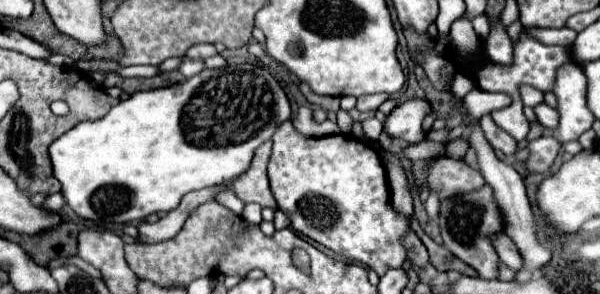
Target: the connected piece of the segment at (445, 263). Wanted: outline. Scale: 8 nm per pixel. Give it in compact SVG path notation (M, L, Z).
M412 217L412 229L418 233L418 237L422 239L422 243L426 245L426 249L428 249L428 253L430 253L430 263L432 263L438 271L456 269L456 271L460 271L462 275L470 275L470 277L476 277L476 275L478 275L470 265L466 265L464 261L460 261L460 259L456 259L452 253L448 253L448 249L446 249L444 245L434 243L434 241L420 229L416 217Z

